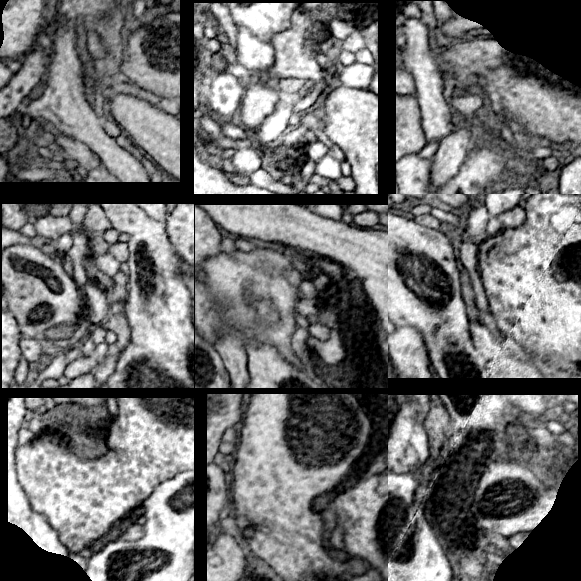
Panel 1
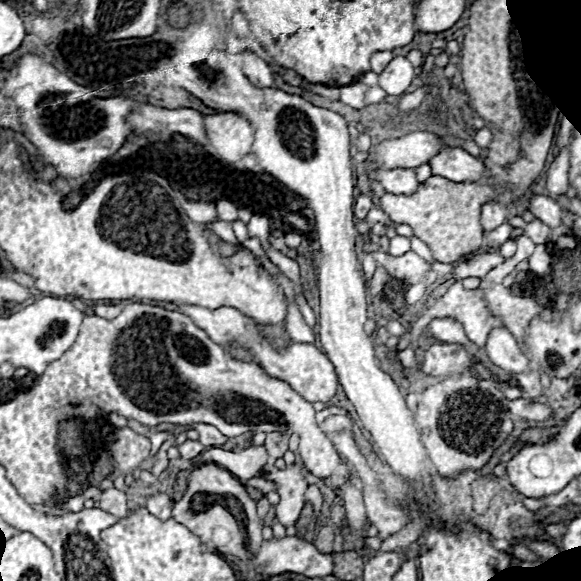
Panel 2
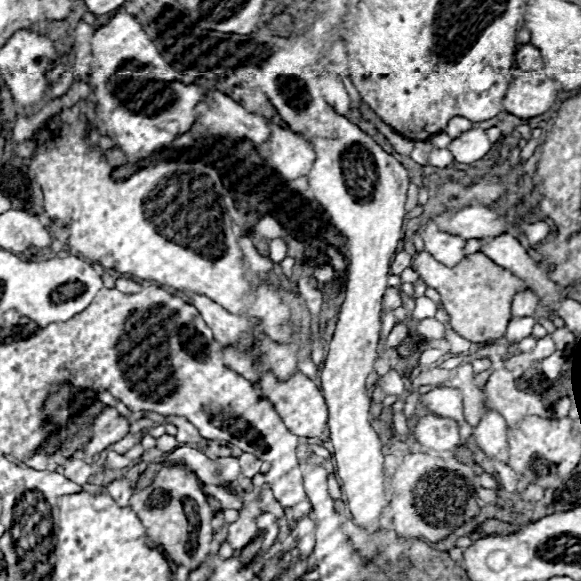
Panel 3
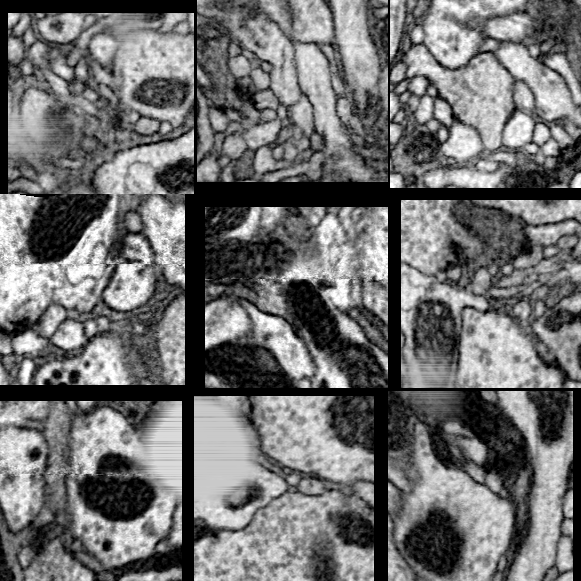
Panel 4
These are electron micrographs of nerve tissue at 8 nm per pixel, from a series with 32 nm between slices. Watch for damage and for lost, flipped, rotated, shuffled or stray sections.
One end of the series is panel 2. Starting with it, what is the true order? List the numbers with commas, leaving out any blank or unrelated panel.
2, 3, 1, 4

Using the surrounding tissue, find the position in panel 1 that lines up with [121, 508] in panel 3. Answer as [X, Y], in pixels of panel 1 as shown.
[18, 342]

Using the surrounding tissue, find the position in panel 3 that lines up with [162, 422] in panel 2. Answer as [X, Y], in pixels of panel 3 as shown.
[146, 409]

